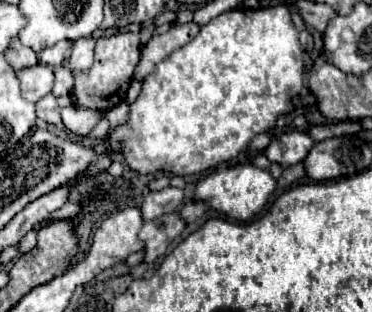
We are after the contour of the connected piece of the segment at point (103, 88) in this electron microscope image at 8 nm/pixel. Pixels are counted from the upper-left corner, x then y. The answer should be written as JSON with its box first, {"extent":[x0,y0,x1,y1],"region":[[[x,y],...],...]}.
{"extent":[73,32,141,112],"region":[[[123,32],[107,38],[97,38],[95,42],[95,62],[89,70],[73,72],[73,106],[79,110],[101,110],[107,112],[121,104],[127,96],[127,88],[133,78],[133,70],[141,56],[141,36],[137,32]]]}

